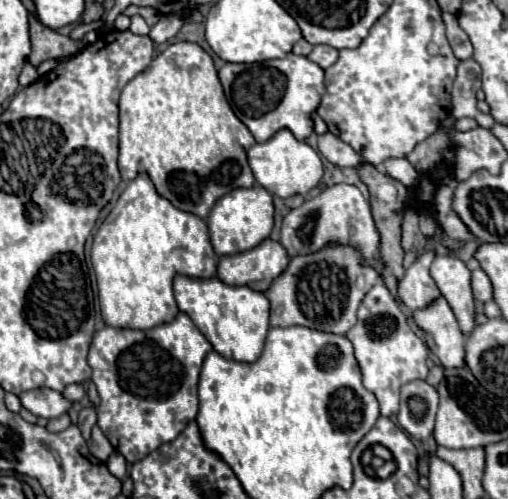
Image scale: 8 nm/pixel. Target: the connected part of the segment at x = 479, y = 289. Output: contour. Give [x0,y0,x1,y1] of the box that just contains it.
[472,268,492,302]

